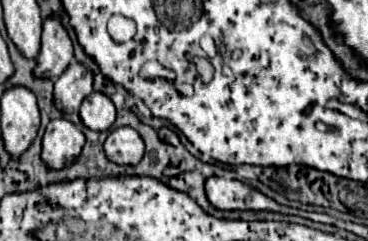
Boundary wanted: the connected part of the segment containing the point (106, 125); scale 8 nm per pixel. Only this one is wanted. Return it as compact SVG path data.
M93 92L89 98L83 100L79 108L79 116L89 130L103 132L109 130L111 124L115 122L115 106L105 94Z

